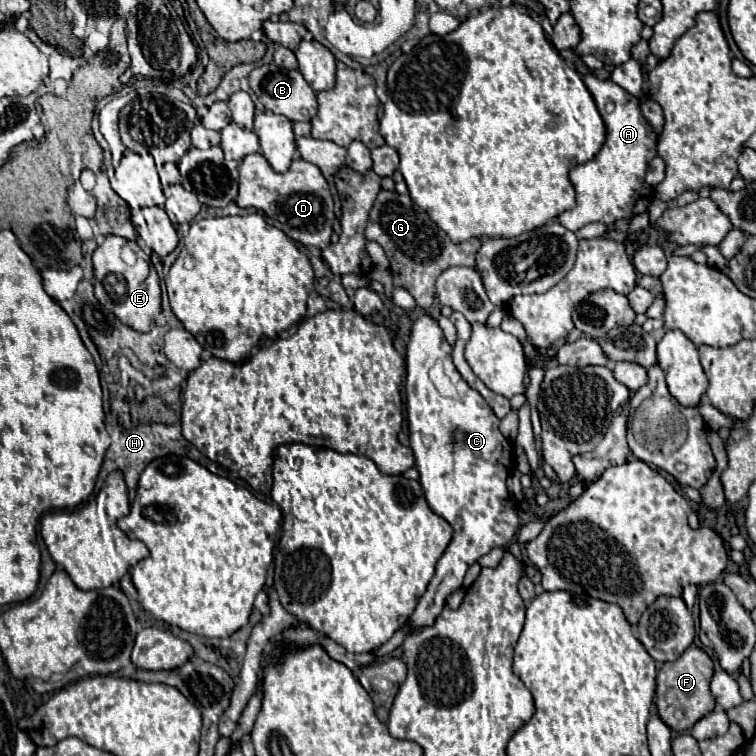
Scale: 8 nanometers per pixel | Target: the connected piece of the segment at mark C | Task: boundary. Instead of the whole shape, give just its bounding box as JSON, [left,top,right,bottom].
[405,313,519,633]

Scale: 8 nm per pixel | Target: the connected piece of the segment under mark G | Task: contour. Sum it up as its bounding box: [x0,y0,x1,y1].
[365,191,479,309]

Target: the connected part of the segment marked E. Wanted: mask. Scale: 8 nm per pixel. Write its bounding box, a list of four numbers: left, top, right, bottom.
[93,235,161,331]

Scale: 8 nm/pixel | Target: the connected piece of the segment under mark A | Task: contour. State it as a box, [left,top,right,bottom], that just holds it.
[557,75,657,231]

